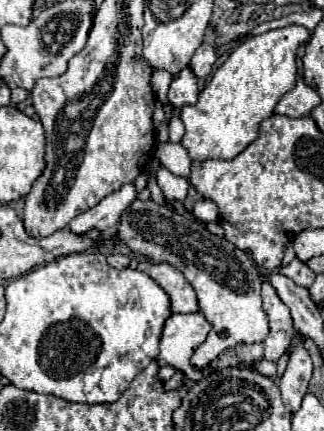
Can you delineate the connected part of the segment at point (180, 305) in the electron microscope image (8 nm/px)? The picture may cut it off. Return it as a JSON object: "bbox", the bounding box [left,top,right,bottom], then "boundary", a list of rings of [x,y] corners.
{"bbox":[139,260,199,314],"boundary":[[[149,260],[139,262],[139,270],[145,272],[147,276],[151,276],[169,294],[171,312],[189,314],[189,312],[197,312],[199,310],[197,298],[195,298],[195,290],[183,278],[183,274],[179,270],[175,270],[169,264],[153,264]]]}

